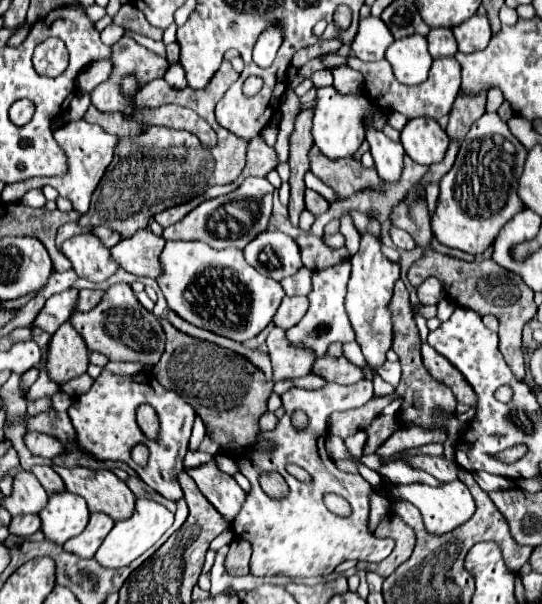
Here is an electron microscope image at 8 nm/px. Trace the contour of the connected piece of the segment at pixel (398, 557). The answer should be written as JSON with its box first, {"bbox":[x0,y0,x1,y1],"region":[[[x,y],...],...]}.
{"bbox":[376,515,416,577],"region":[[[388,515],[376,529],[376,535],[382,535],[382,537],[392,537],[396,541],[396,547],[394,551],[382,559],[378,563],[378,569],[376,573],[382,575],[382,577],[388,577],[390,573],[394,573],[410,555],[412,555],[412,549],[416,545],[416,537],[414,537],[414,531],[412,527],[408,527],[400,517],[396,515]]]}

